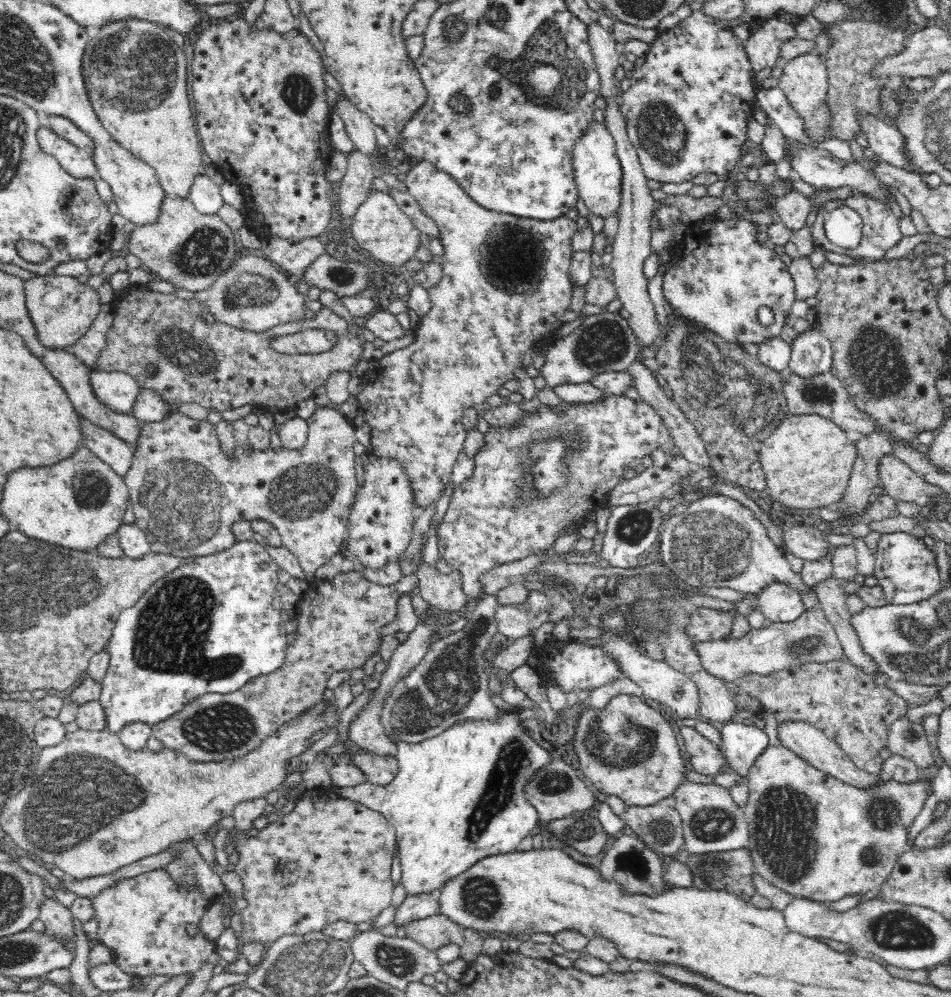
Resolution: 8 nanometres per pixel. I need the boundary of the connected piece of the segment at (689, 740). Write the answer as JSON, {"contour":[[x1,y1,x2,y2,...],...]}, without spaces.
{"contour":[[678,726,678,731,684,738,684,746,690,756,690,764,696,768,697,772,710,777,718,775,727,762,721,748,716,746,712,740,703,738,694,728]]}

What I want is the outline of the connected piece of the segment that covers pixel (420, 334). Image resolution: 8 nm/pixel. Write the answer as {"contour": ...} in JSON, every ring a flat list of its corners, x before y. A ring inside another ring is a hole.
{"contour":[[428,161,413,165,405,176,405,183,422,210,438,225,442,245,446,248,444,278,434,288,426,287,432,302,429,314,420,320,413,335,413,342,381,359,369,361,369,368,361,375,362,391,357,394,359,413,370,426,370,456,396,457,408,469,416,506,424,509,438,501,446,490,452,466,458,452,464,448,466,428,462,423,464,410,478,405,486,405,486,399,506,382,515,379,514,370,532,365,532,348,548,332,563,325,561,316,569,310,573,296,573,286,569,278,572,239,577,232,576,223,567,216,558,220,532,220,514,217,480,206,466,193,462,185,450,175],[492,228,528,228,532,236,542,244,547,259,546,274,542,286,532,294,508,294,494,288,490,280,478,268,480,246,486,242]]}

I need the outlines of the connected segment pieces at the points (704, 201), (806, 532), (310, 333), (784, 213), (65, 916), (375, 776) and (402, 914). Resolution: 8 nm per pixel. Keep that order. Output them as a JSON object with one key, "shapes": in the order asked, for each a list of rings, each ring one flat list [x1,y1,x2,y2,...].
{"shapes":[[[668,195,664,202,655,202,656,210,660,206,674,205,680,209,682,215,678,221,682,221,687,227,692,227,710,214,716,213,720,207,726,205,725,197,704,196,692,198,686,195]],[[797,526,785,532,783,538,789,552,808,562,820,562,830,552,824,528]],[[308,328,296,334,274,338,272,347,288,354,320,353,332,350,338,344,338,335,332,331]],[[790,190,775,198,775,210,792,232,799,231,806,226,808,214,812,212,811,202,804,194]],[[46,898,40,908,38,918,44,922,45,932,48,935,57,938,62,944,69,947,72,953,75,952,77,941,75,916,68,907]],[[359,749,357,752,349,752,346,760,354,760,354,764,365,772,371,784,382,787,389,786,400,772,397,758,392,755,368,755,366,751]],[[434,890,430,894,420,896,408,896,406,900,395,910,393,918,394,926,400,933,414,920,422,920,427,916,438,914,439,893]]]}

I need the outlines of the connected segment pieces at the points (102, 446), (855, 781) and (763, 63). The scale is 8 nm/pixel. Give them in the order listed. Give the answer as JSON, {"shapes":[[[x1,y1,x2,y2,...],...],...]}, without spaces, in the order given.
{"shapes":[[[81,417,84,431,84,446,93,452,102,462,112,467,112,470,124,478,130,470,133,460,133,447,128,442,92,424]],[[790,720,790,722,779,722,776,730,780,745,792,753,800,756,803,760,810,763,812,766,827,772,829,776,840,780,846,784,860,788,868,788,872,784,876,784,878,780,882,780,883,775,868,775,846,757,846,754,834,743,829,740,824,732,820,731,816,726,804,722,802,720]],[[782,13,753,23,752,36,745,40,748,59,753,70,758,73,773,67,779,59,780,43,788,38,798,38,795,27,781,18]]]}

